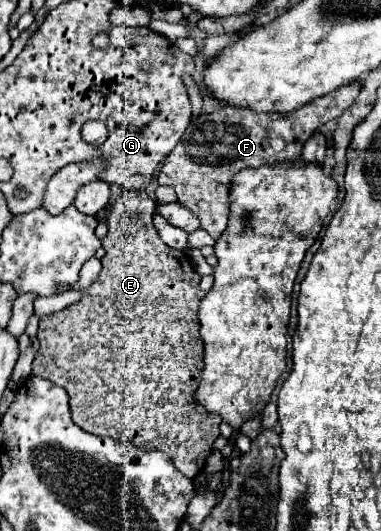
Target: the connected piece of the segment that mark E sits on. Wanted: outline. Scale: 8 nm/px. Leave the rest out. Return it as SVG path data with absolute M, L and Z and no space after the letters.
M134 190L122 192L120 198L114 204L108 206L108 214L106 214L108 234L102 240L102 248L106 250L106 256L102 258L102 272L100 272L98 280L90 288L84 290L84 296L82 296L80 302L40 320L40 330L38 330L40 352L34 358L32 374L54 382L68 392L72 420L80 428L84 428L86 432L134 442L134 446L138 446L146 452L154 452L154 450L164 452L184 476L194 478L204 468L204 460L210 454L214 440L220 436L218 426L222 422L222 418L218 418L216 414L206 414L206 410L202 410L202 406L194 406L194 378L198 378L198 358L202 358L202 346L200 346L202 340L200 340L200 334L198 334L200 326L198 326L196 312L198 312L198 304L206 296L206 292L202 292L202 288L200 288L200 274L196 274L188 254L182 252L182 250L174 250L160 240L158 230L154 228L154 222L152 222L154 210L156 210L156 200L150 198L146 192L138 192L138 190L136 192Z

